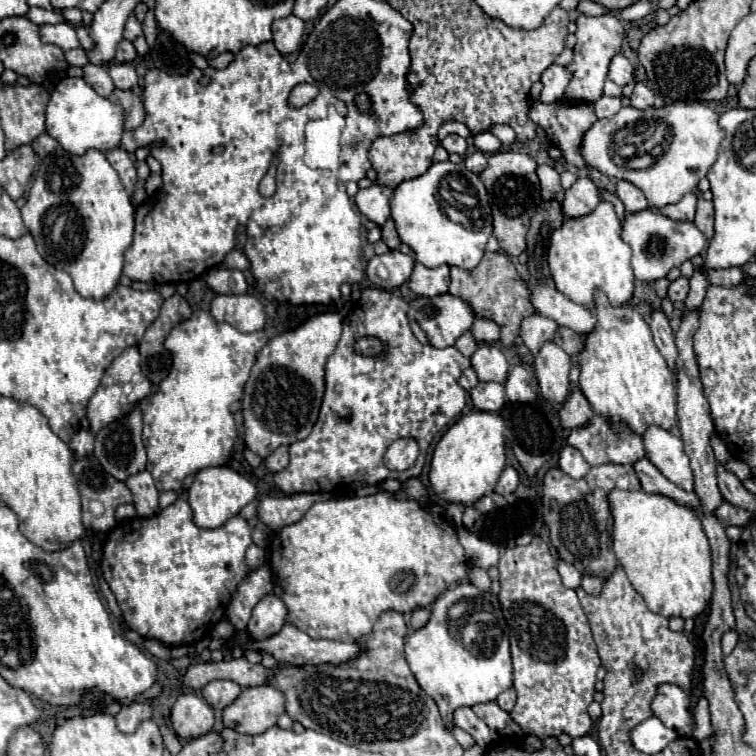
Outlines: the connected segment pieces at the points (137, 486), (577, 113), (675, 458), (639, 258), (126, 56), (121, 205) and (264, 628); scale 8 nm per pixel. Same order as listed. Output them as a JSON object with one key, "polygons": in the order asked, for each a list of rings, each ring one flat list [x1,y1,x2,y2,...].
{"polygons":[[[139,471,135,475,129,475,125,485,131,489,131,493,135,497,135,509,141,517,151,517,157,513,159,491,157,491,155,481,149,471]],[[533,101,529,115,531,115,531,121,547,129,553,141,563,149,569,165,577,167,579,171,589,167,579,151,579,143,583,141,583,135,587,133,587,129,597,121,593,105,589,103,571,105,561,101,545,105,545,103]],[[651,425,643,435,647,459,677,487,693,491,693,471,685,453,683,441,673,433,657,425]],[[647,209,641,213,627,215,623,221,623,241,633,249,631,267,635,271,635,277,641,281,653,281,665,277,669,269,679,267,683,261,699,255,707,245,705,235,695,227,695,223,671,221,657,209]],[[123,39,123,41,119,43,119,47,117,47,115,59,117,59,119,63,129,63,129,61,133,61,135,57,137,57,137,51,135,51,133,43,127,41,127,39]],[[55,149,47,155,33,179,25,207,21,209,23,223,37,243,39,255,47,259,53,267,67,271,73,277,79,295,89,299,105,299,115,291,119,277,123,273,123,253,133,239,133,215,129,195,125,193,117,171,105,159,101,151,87,151,87,155,71,155,63,149]],[[273,595,263,597,255,605,249,625,247,625,251,639,261,641,261,639,267,639,267,637,279,633,281,627,285,625,285,615,287,615,287,609,281,599,273,597]]]}

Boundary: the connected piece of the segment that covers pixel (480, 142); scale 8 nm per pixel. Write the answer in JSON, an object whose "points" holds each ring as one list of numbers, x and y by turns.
{"points":[[491,131,477,133,477,135,473,137,473,143,475,143,475,147,477,147,479,151,483,151,483,153,495,153,495,151,499,151,499,147,501,147,499,139,497,139]]}

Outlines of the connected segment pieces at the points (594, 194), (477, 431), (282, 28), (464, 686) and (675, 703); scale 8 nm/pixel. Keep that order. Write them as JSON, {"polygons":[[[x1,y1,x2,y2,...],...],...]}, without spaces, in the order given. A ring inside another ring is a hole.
{"polygons":[[[579,177,567,191,565,191,565,199,563,199,563,215,567,219,575,219,575,217,583,217,589,215,597,203,601,201,599,195,599,187,593,179,589,177]],[[471,411,453,423,433,451,429,483,435,495,447,503,473,505,475,499,489,495,505,467,505,437,507,426,496,412]],[[289,15,285,19,275,19,273,23,273,43,283,55,299,49,303,33,305,33,305,21,295,15]],[[467,583,467,585,457,585,457,587,453,587,453,589,447,589,447,591,443,591,443,595,439,595,439,599,433,603,433,607,431,607,431,619,429,619,429,623,425,625,425,627,421,627,421,629,417,629,417,631,413,631,409,637,407,637,407,641,405,641,405,655,407,655,407,663,409,663,409,667,411,667,411,671,413,671,413,675,415,675,415,679,417,679,417,683,421,685,421,689,429,695,429,697,433,697,435,699,435,703,437,703,437,707,439,707,439,711,441,711,441,719,443,719,443,725,445,727,451,727,453,725,453,711,457,709,457,707,471,707,471,705,475,705,475,703,487,703,487,701,495,701,497,699,497,695,501,693,501,691,505,691,505,689,509,689,511,685,513,685,513,669,511,669,511,653,509,653,509,631,507,631,507,623,505,623,505,619,503,619,503,613,501,613,501,607,499,607,499,603,497,603,497,597,495,595,489,595,489,593,483,593,483,591,479,591,475,585,471,585,471,583],[457,603,465,603,465,605,469,605,469,611,467,611,467,619,465,619,465,615,457,621,451,621,449,619,449,609,453,607,453,605,457,605],[477,611,485,611,485,621,483,619,477,619],[471,615,477,619,477,621,473,621,473,623,483,623,483,627,481,627,481,631,479,631,479,635,475,637,475,641,471,643,471,645,465,645,463,641,461,641,461,635,457,635,457,623,469,623,471,621]],[[661,683,657,687,657,695,651,701,651,711,663,725,675,729,679,735,691,735,693,731,693,715,691,715,691,699,689,695,673,685]]]}

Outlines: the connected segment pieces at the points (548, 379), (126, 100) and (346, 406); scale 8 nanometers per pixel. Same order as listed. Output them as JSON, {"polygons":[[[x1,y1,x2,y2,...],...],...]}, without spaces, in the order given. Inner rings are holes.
{"polygons":[[[545,343,535,355,535,373,539,379,541,395,549,403,563,403,569,395,571,357,555,343]],[[115,89,109,99,123,107,123,111,127,111,127,119,125,119,125,129,137,129,143,119,145,119,145,109,143,109,143,103,141,99,133,93,133,91,121,91,121,89]],[[367,287,361,293,359,305,349,313,349,317,343,321,343,335,337,343,335,353,327,359,327,373,325,373,325,395,323,405,319,411,319,419,315,427,311,429,311,435,299,443,293,443,289,447,291,461,289,465,275,473,275,485,283,493,331,493,331,495,349,495,359,487,377,485,389,477,407,481,411,477,417,477,423,469,427,449,437,433,443,431,455,417,461,415,465,407,465,391,459,387,461,373,471,365,467,357,463,357,455,347,435,349,429,345,421,345,417,337,411,333,409,321,407,321,407,303,393,295,391,291],[375,335,377,339,385,341,389,345,387,355,383,357,363,357,357,355,353,349,353,343,359,337],[403,437,411,437,419,445,419,461,407,469,407,471,391,471,383,465,383,455,387,447]]]}

